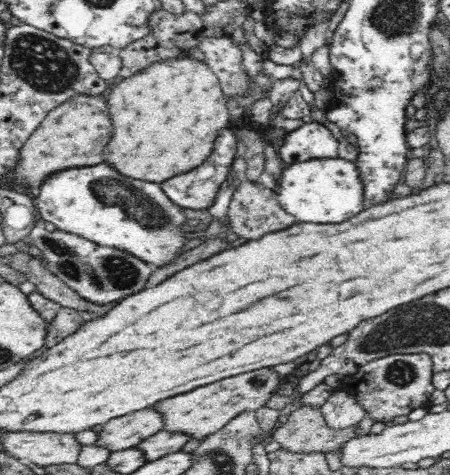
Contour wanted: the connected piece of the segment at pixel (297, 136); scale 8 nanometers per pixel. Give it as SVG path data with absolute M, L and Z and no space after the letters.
M310 121L288 132L277 145L284 166L299 162L338 158L338 139L322 123Z

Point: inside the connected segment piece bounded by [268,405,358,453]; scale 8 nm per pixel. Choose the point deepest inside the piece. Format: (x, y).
(306, 430)

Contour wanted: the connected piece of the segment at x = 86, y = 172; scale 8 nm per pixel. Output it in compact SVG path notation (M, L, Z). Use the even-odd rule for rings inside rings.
M106 164L54 173L34 193L33 202L40 217L55 224L57 230L130 253L152 270L177 265L188 232L199 225L186 217L182 206L174 204L157 182L126 178Z

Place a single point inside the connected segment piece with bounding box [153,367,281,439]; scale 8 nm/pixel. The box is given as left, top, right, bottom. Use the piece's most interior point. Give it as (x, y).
(203, 411)

